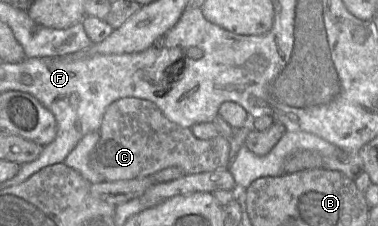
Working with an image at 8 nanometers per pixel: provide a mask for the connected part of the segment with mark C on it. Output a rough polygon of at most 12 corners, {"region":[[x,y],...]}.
{"region":[[153,102],[105,111],[90,166],[108,182],[228,169],[229,139],[198,139]]}

